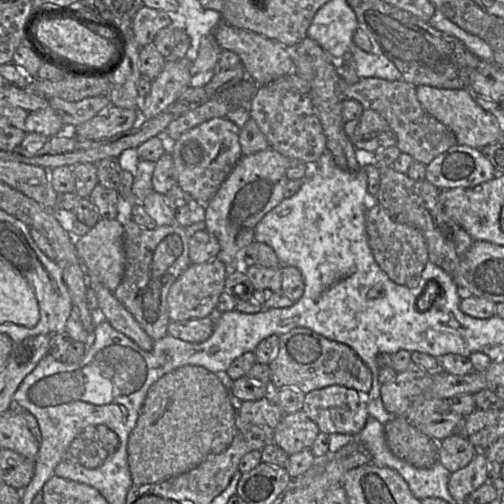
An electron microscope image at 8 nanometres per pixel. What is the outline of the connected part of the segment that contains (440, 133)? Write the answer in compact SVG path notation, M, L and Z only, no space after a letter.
M368 77L359 79L355 84L348 84L340 78L338 89L344 98L357 100L365 110L378 112L396 135L396 147L414 161L427 166L437 156L457 144L454 133L423 109L417 99L416 86L404 80L389 81Z

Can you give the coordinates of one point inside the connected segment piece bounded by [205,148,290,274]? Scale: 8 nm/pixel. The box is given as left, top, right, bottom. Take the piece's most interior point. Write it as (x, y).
(256, 185)

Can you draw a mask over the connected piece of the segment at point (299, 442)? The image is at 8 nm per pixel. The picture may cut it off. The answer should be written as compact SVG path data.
M301 409L280 420L272 431L272 440L290 456L310 449L319 433L318 426Z

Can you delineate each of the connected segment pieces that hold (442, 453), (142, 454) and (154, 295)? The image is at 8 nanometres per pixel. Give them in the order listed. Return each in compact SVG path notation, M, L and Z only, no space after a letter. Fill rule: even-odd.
M453 435L438 443L438 462L454 473L467 466L478 452L466 438Z
M181 366L158 379L148 390L137 423L128 439L128 464L133 485L165 481L225 451L236 434L235 402L224 384L223 374L216 374L202 366Z
M133 220L124 225L125 270L118 287L113 291L116 299L131 313L148 336L156 341L164 337L170 322L167 296L171 285L191 264L189 237L185 229L174 223L149 230Z

